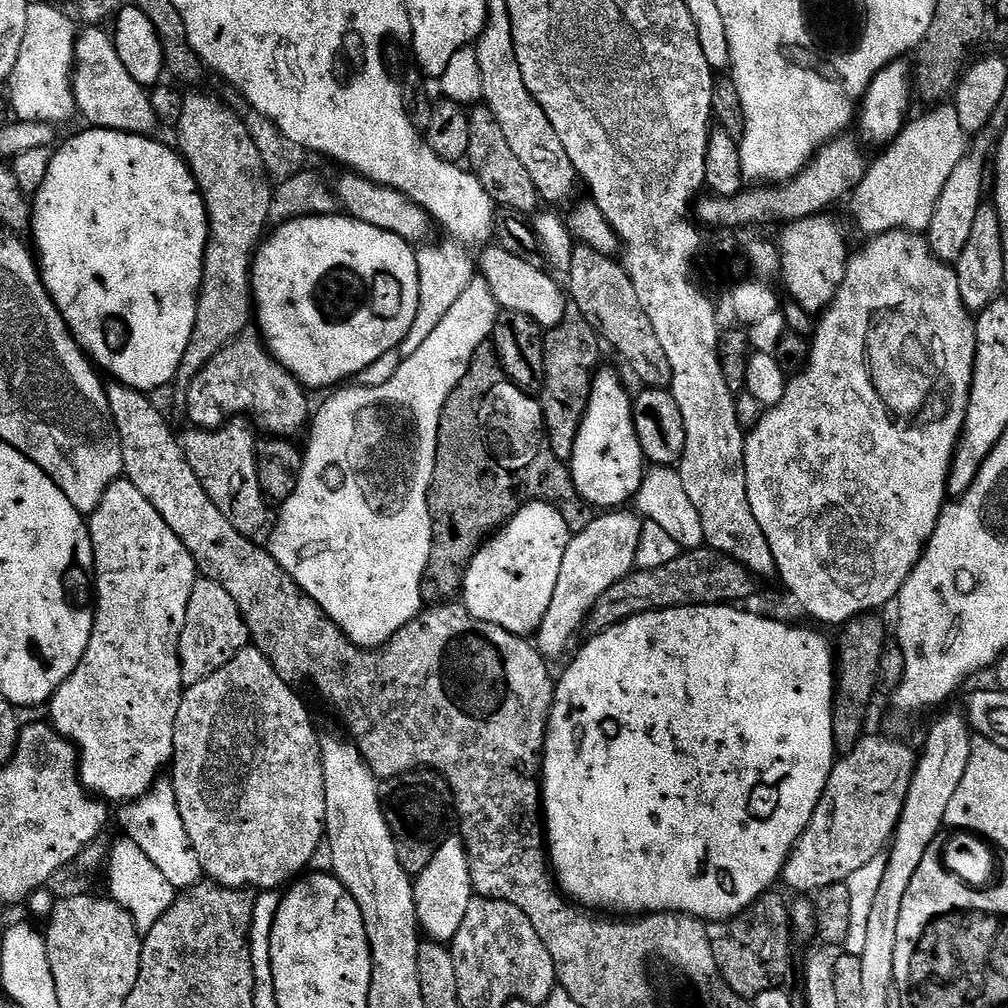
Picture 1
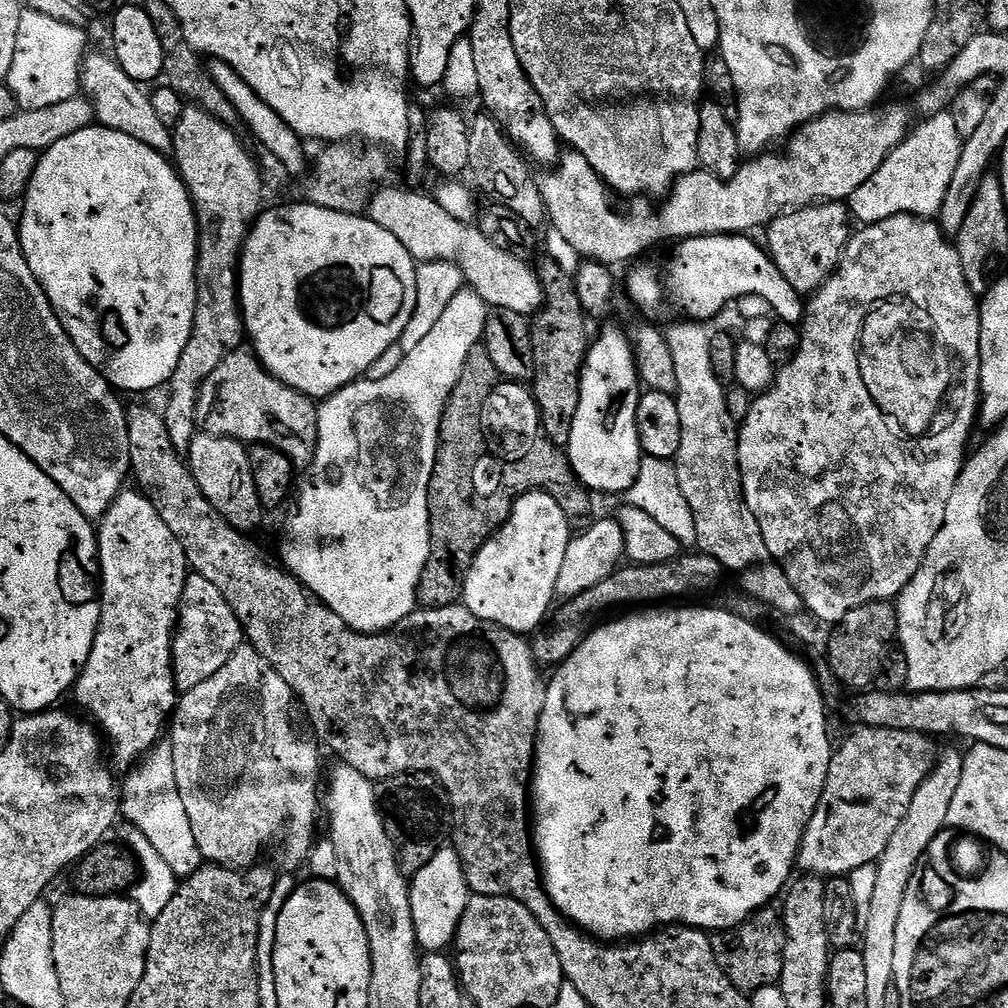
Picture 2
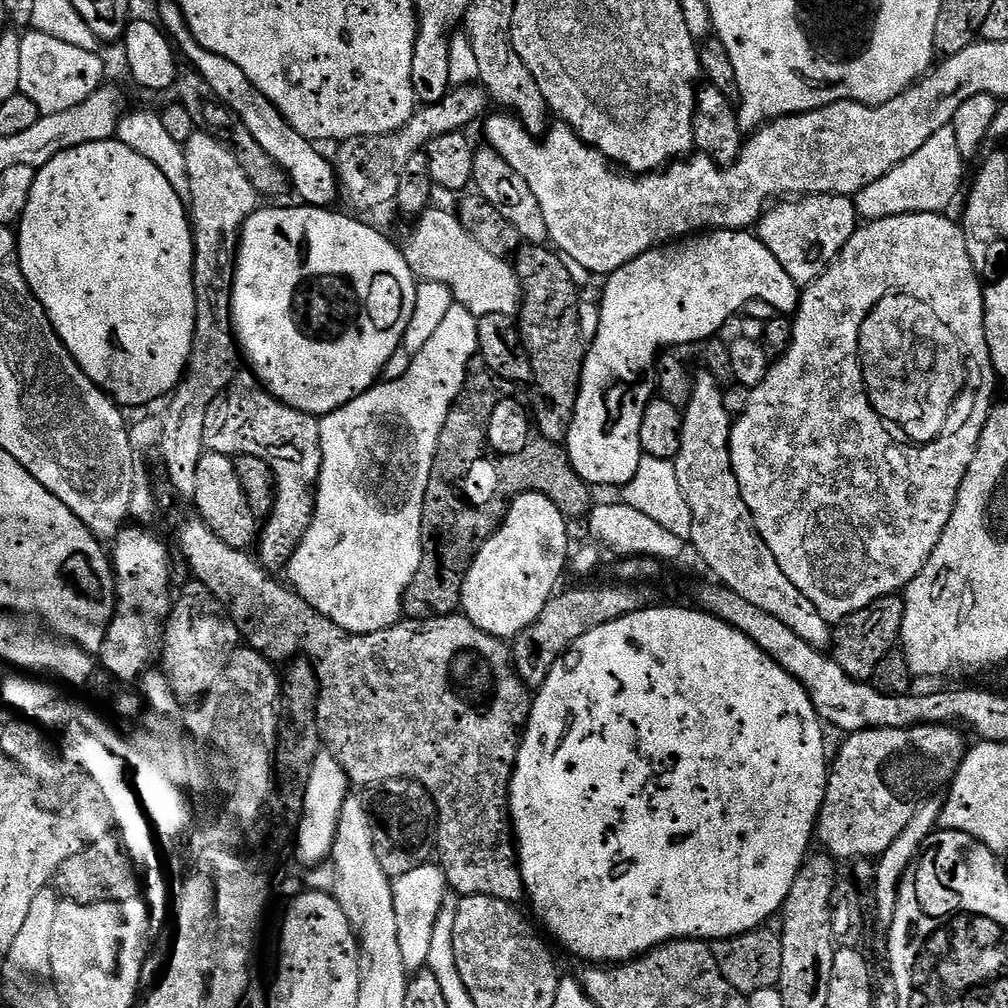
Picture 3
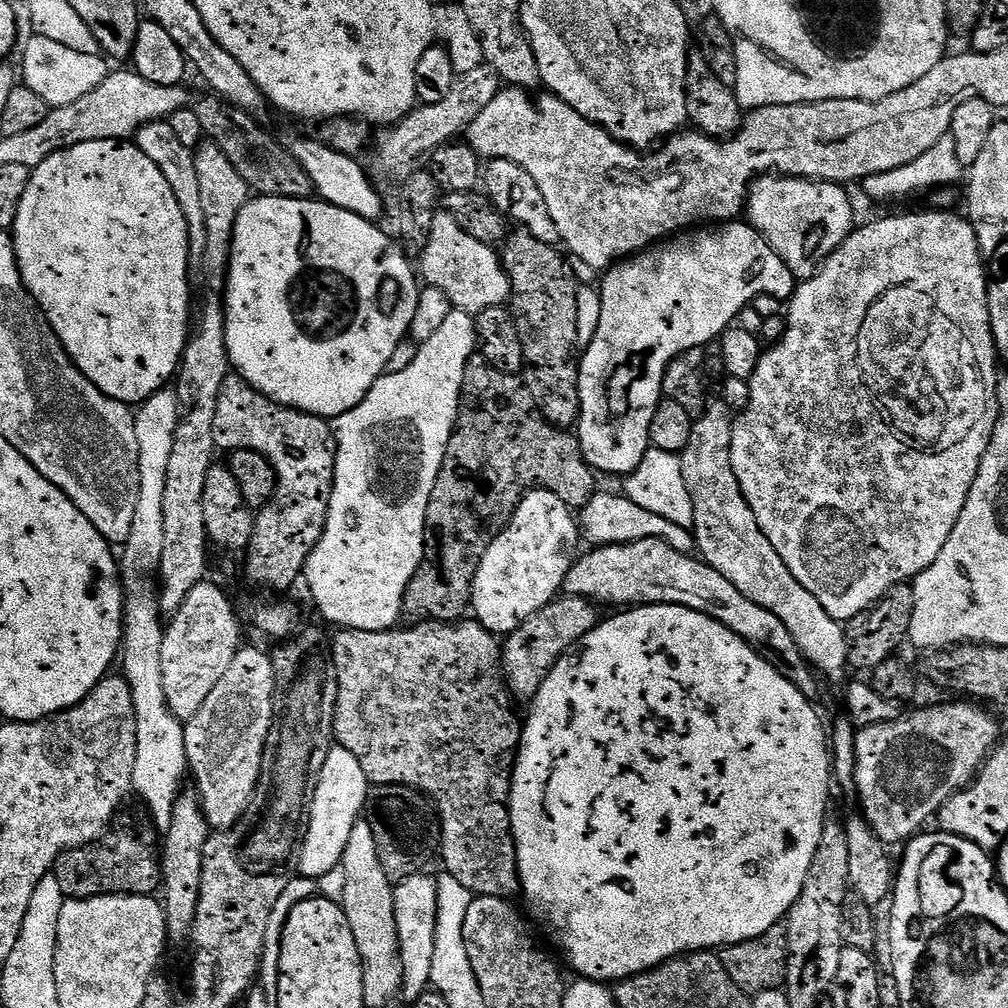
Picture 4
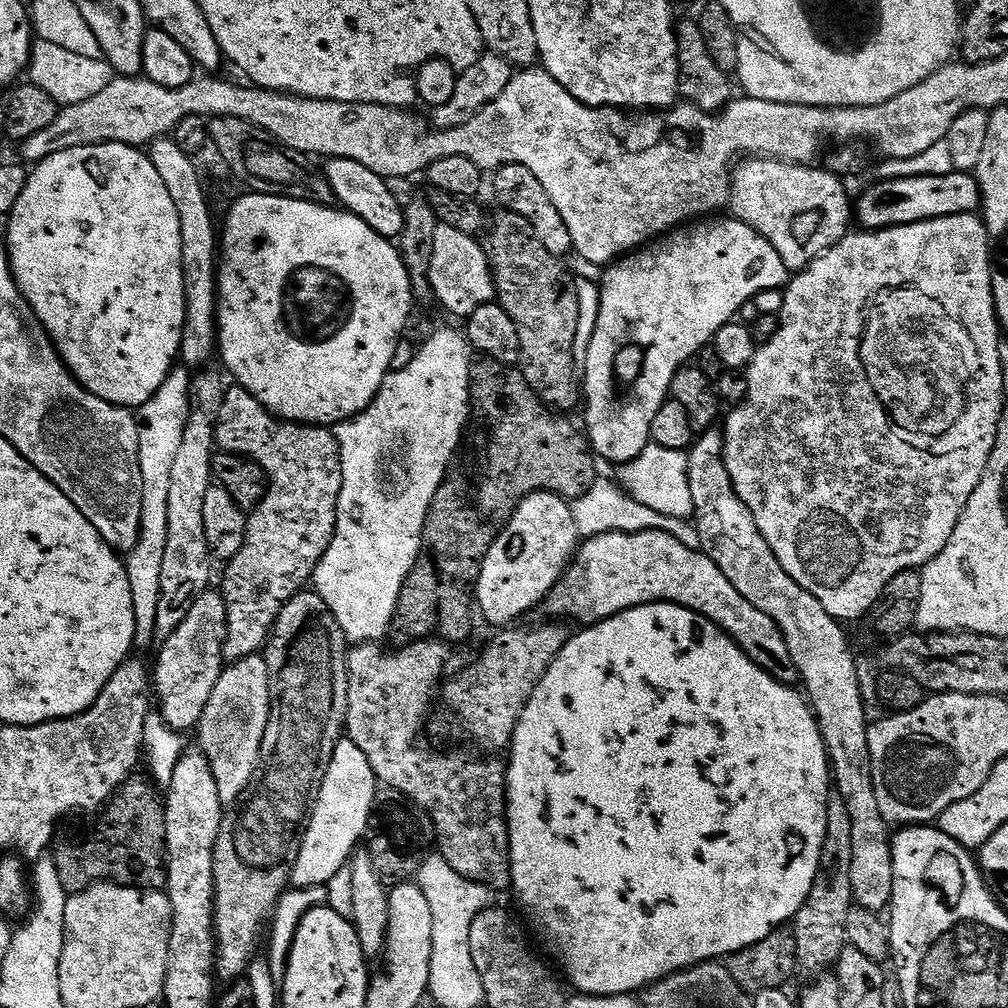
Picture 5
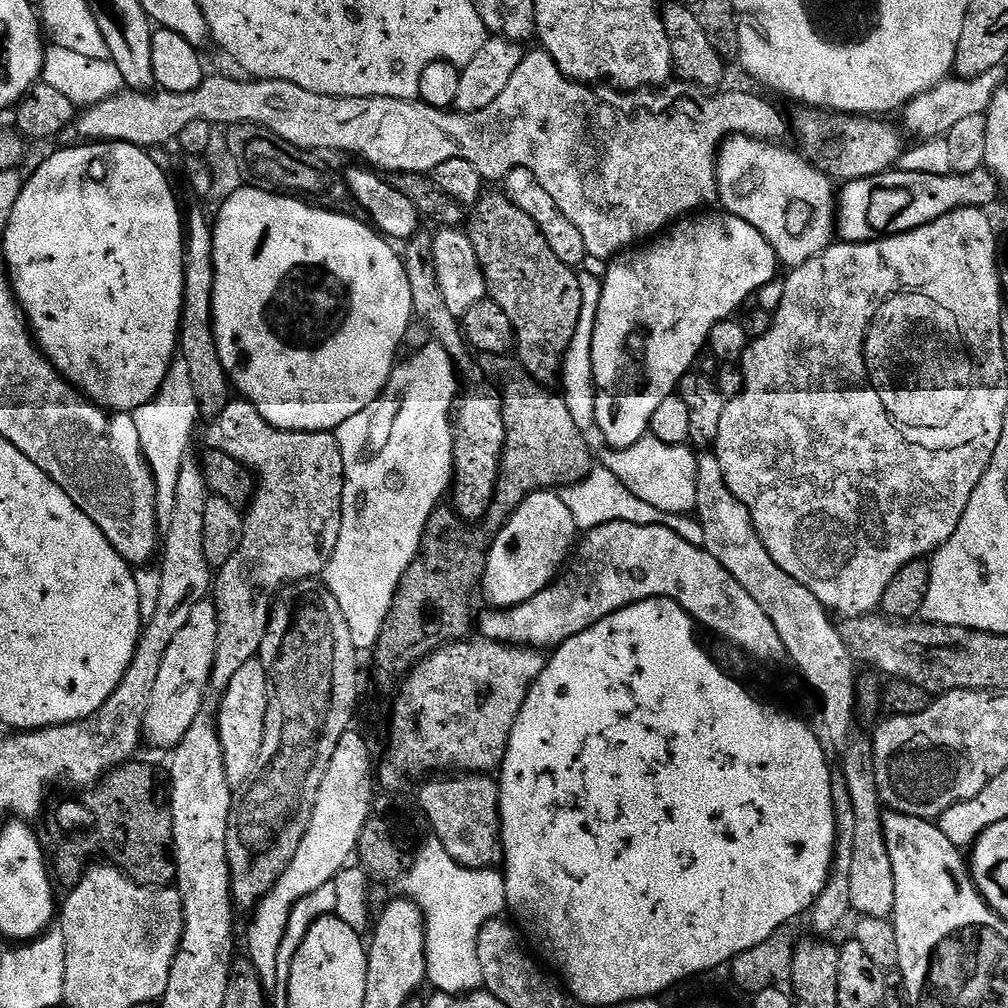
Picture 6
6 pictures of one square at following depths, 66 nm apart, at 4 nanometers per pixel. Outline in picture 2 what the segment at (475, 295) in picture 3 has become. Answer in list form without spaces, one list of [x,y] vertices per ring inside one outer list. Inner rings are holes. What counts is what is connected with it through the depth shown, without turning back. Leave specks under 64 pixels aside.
[[[388,187],[379,189],[382,199],[392,200],[384,208],[383,226],[394,234],[394,238],[398,238],[398,242],[402,242],[402,246],[406,246],[413,260],[425,264],[433,264],[435,260],[456,264],[472,291],[488,303],[489,309],[505,308],[531,317],[543,308],[544,291],[539,275],[529,261],[514,258],[514,254],[494,246],[482,235],[479,227],[450,218],[450,214],[446,214],[446,210],[442,210],[431,195],[423,196],[420,192]]]

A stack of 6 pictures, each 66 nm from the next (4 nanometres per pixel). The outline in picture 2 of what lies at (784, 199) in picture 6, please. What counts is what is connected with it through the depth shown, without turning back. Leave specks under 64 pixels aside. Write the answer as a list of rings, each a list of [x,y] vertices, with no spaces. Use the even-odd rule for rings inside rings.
[[[843,203],[814,204],[773,220],[766,229],[766,248],[778,270],[782,270],[786,282],[802,294],[811,294],[821,288],[840,265],[850,235],[848,224],[850,213]]]

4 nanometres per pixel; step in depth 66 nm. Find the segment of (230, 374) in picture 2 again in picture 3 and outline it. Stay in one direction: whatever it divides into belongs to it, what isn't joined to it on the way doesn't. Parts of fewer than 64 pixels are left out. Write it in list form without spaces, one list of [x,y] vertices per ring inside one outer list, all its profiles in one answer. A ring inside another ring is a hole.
[[[248,370],[237,371],[236,377],[217,394],[208,411],[206,430],[204,431],[204,447],[209,452],[228,452],[232,448],[248,448],[244,450],[260,450],[268,448],[267,459],[274,465],[274,476],[278,483],[274,488],[272,511],[267,513],[258,537],[258,556],[265,565],[287,565],[296,553],[296,548],[304,541],[304,536],[312,526],[316,514],[316,486],[320,483],[320,472],[323,470],[324,451],[321,448],[320,420],[311,412],[294,408],[277,400],[255,375]]]

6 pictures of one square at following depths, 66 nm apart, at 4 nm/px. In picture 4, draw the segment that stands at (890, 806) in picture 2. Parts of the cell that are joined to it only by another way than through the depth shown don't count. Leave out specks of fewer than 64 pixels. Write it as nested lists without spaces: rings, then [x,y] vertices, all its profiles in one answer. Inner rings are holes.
[[[960,702],[964,704],[936,704],[933,708],[920,708],[917,712],[901,715],[899,720],[891,720],[885,724],[871,724],[865,728],[859,729],[856,734],[856,782],[854,785],[854,792],[860,795],[860,808],[868,825],[871,826],[876,832],[876,836],[883,840],[889,846],[903,845],[905,842],[912,839],[925,827],[924,824],[928,819],[935,817],[944,803],[950,799],[954,794],[958,794],[964,788],[975,780],[976,775],[980,773],[980,769],[984,767],[988,757],[996,750],[997,744],[1002,739],[1000,733],[1000,724],[987,712],[987,707],[981,706],[976,702]]]

